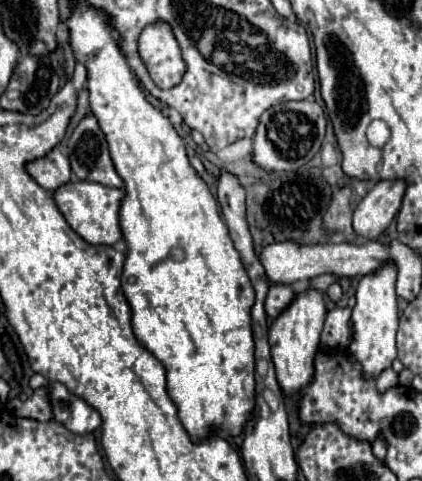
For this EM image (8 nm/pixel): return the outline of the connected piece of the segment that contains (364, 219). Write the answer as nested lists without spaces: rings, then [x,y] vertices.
[[[405,179],[377,181],[353,213],[353,229],[357,235],[377,239],[397,215],[405,189]]]

